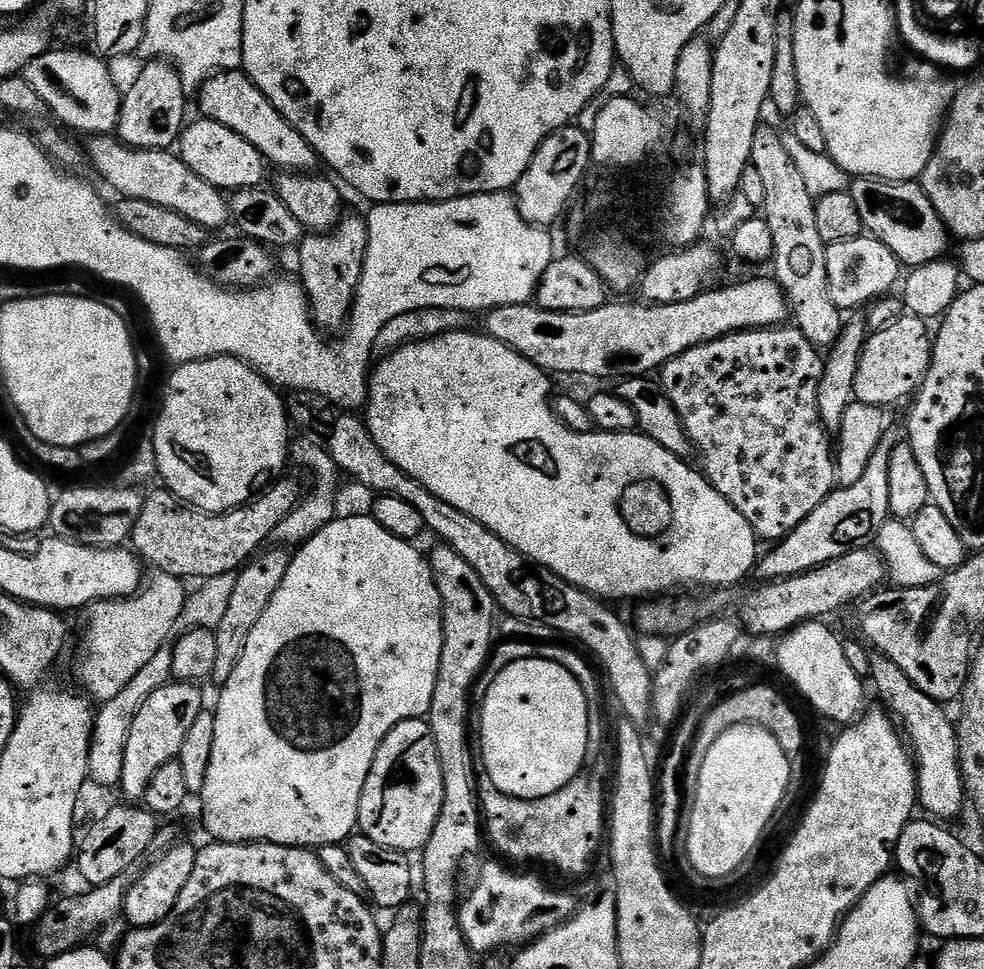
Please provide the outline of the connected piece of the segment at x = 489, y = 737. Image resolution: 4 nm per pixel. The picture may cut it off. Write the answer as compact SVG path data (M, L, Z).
M535 656L510 662L510 666L491 677L490 683L492 685L484 696L484 705L478 709L481 752L490 782L494 782L502 794L515 800L546 798L573 783L584 767L588 745L588 703L586 694L582 694L582 686L574 682L574 674L558 662Z

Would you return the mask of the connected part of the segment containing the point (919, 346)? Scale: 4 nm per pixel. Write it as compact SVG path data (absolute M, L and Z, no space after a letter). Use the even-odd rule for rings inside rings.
M905 315L895 324L890 326L890 330L882 330L881 332L873 332L867 337L864 345L864 351L860 358L860 365L858 366L858 374L856 375L856 394L855 399L865 404L879 404L881 406L889 406L888 404L896 404L899 400L904 400L913 395L919 389L920 385L924 383L924 375L928 372L928 365L932 363L932 346L933 341L930 339L930 332L928 336L929 325L925 321L920 320L916 316Z

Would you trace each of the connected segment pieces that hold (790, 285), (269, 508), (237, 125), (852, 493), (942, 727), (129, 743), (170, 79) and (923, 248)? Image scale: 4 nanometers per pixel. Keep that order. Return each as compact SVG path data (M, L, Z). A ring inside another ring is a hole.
M767 126L757 128L750 167L758 170L762 187L766 190L762 219L768 225L772 239L770 264L776 267L774 279L789 302L795 327L817 350L827 350L840 337L845 321L840 320L842 309L834 306L828 293L826 245L822 238L818 238L818 226L814 219L816 200L810 190L806 190L806 182L798 166L794 166L794 158L790 158L781 133L776 133L774 129Z
M277 479L267 491L257 495L243 508L223 514L197 512L167 490L147 493L144 496L144 510L130 537L131 547L141 561L149 560L155 571L181 578L193 576L196 582L209 580L218 574L236 572L263 549L260 547L268 539L273 539L276 527L286 518L286 514L296 509L302 492L284 479Z
M229 70L209 76L199 89L198 95L199 115L203 119L218 122L226 126L226 130L234 130L234 134L246 138L246 142L259 150L271 167L273 164L280 168L276 170L283 170L288 174L312 174L319 169L316 167L321 167L322 161L310 146L310 142L306 142L306 138L302 138L302 134L298 134L298 130L290 126L290 122L286 122L282 114L278 114L266 94L262 94L262 90L258 90L256 83L243 71Z
M886 434L880 442L878 448L874 450L874 456L866 465L866 470L858 482L849 488L837 487L807 518L797 526L789 536L785 536L768 553L761 555L758 560L758 573L760 580L771 582L773 580L787 580L790 576L800 576L803 572L812 572L815 568L820 568L824 564L834 562L846 554L850 554L856 548L867 548L875 541L878 530L890 518L890 454L896 449L897 437Z
M873 651L869 655L868 661L870 662L870 680L871 683L876 683L876 692L880 695L881 702L889 704L889 706L884 706L890 709L891 715L897 721L904 720L905 729L903 728L903 731L906 736L906 731L908 731L909 737L907 736L907 739L910 741L910 748L914 753L914 763L918 773L919 807L925 808L929 812L925 813L932 818L958 815L963 810L964 804L966 808L966 793L964 791L964 777L960 775L960 754L953 721L948 721L947 714L940 709L943 707L937 701L931 700L926 694L922 694L922 690L918 690L918 686L914 686L914 682L910 682L910 678L906 678L906 674L902 674L902 670L898 670L898 666L894 666L894 662L890 662L890 658L886 658L881 652Z
M169 682L154 690L154 694L142 702L142 710L138 710L134 726L130 726L130 738L126 738L126 762L118 785L119 791L124 791L125 801L143 801L154 774L179 757L182 742L186 742L186 734L190 734L190 726L194 726L194 718L198 718L198 714L206 708L200 690L195 684Z
M163 58L149 60L136 76L129 92L120 101L118 139L129 148L159 148L168 150L180 139L186 127L184 95L186 89L179 72Z
M856 178L851 181L850 191L864 223L864 232L883 242L905 269L921 268L945 259L949 229L944 227L919 183Z

